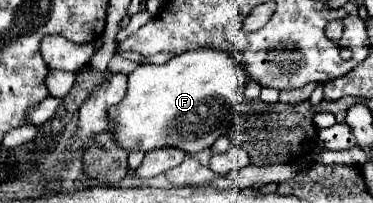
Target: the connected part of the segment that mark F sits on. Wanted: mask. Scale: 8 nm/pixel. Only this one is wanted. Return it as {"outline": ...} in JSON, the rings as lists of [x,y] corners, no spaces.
{"outline":[[[196,49],[186,51],[182,55],[174,55],[164,65],[138,65],[128,75],[128,93],[120,105],[110,109],[114,123],[114,133],[118,143],[128,149],[152,151],[160,147],[178,147],[186,153],[208,149],[220,135],[226,133],[232,113],[236,113],[236,105],[244,99],[244,91],[248,85],[248,75],[244,67],[232,57],[232,53],[224,53],[222,49]]]}

